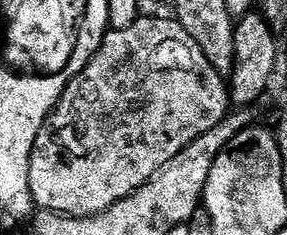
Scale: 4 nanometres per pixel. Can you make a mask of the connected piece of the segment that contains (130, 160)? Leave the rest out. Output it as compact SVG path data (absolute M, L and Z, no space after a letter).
M138 17L127 29L107 31L98 52L91 57L87 67L67 85L57 106L45 120L43 129L39 129L39 137L35 141L31 153L29 188L33 194L34 204L40 210L54 211L60 215L71 215L74 219L84 215L103 213L108 207L115 205L115 201L135 193L135 189L148 183L156 171L163 169L163 165L167 165L167 161L171 161L183 149L187 149L187 145L191 145L191 141L203 137L203 133L207 133L207 129L215 129L215 125L219 125L219 121L223 121L226 115L230 114L231 100L226 80L213 68L211 61L207 61L207 57L203 57L203 49L199 49L199 45L195 45L195 41L191 41L191 33L187 33L187 29L183 29L183 25L173 17L169 17L169 19L145 18Z

